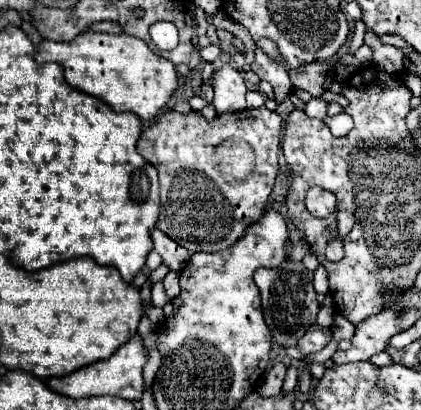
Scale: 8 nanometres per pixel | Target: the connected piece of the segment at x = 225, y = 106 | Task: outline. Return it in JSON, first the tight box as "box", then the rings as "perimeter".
{"box":[213,63,247,115],"perimeter":[[[225,63],[213,73],[213,91],[215,91],[213,105],[219,115],[245,109],[245,93],[247,93],[245,79],[229,63]]]}

